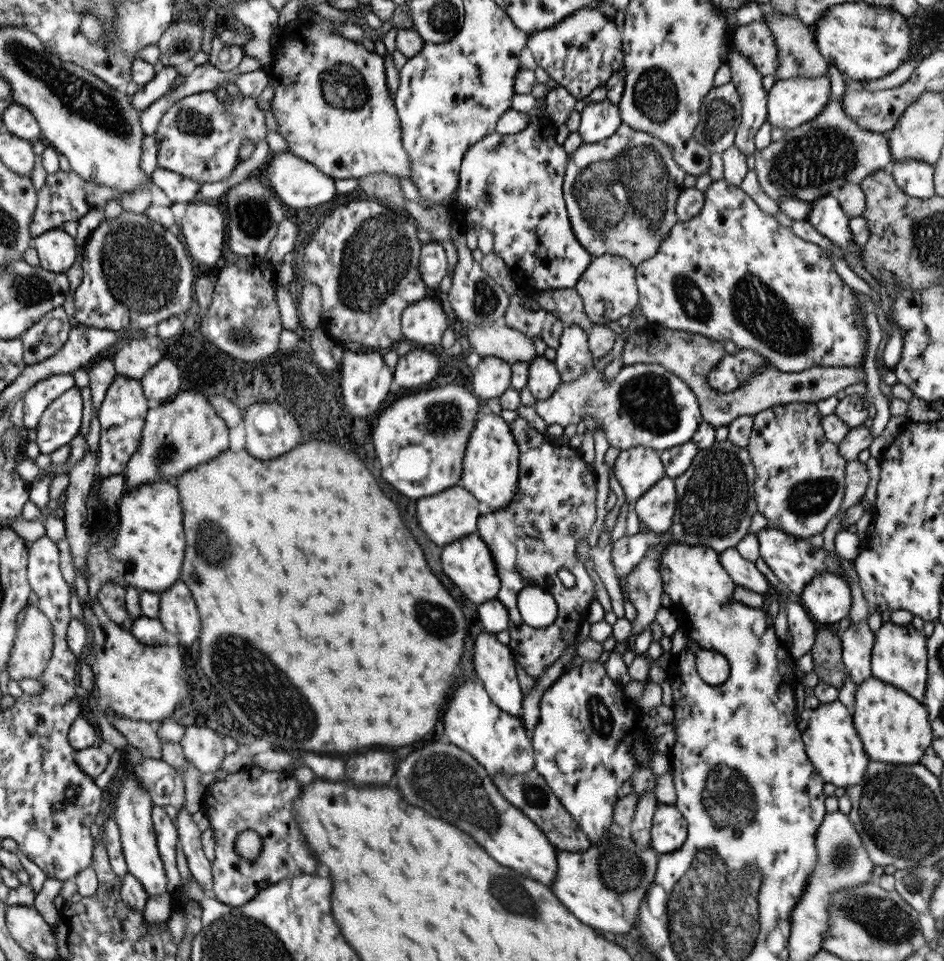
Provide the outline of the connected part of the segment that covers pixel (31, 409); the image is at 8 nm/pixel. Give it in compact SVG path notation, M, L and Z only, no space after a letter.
M52 374L34 382L34 386L31 386L31 389L22 396L23 429L34 428L45 407L73 387L75 384L71 374Z

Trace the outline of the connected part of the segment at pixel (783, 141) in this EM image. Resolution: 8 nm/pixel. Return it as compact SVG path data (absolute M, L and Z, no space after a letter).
M827 64L827 66L829 96L825 108L815 116L815 120L809 120L795 129L785 129L785 134L779 138L779 142L771 142L766 148L761 148L753 153L755 164L753 164L752 170L757 177L759 189L776 203L783 198L812 202L815 198L834 193L845 183L858 184L873 171L888 169L892 164L893 160L889 155L889 148L887 148L887 135L861 130L855 120L845 116L845 112L841 108L841 98L846 91L843 76L832 64Z

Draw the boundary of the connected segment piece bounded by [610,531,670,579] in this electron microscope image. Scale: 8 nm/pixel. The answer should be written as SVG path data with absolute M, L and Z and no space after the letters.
M638 531L633 535L623 535L615 540L610 548L610 557L616 575L623 579L641 562L649 546L658 542L668 542L669 539L670 534L667 531L662 533Z

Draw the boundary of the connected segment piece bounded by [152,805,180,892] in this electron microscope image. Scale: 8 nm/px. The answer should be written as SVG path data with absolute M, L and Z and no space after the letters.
M152 805L152 823L156 838L156 847L166 876L166 888L175 891L180 884L176 870L176 845L178 836L171 817L166 815L164 807Z

